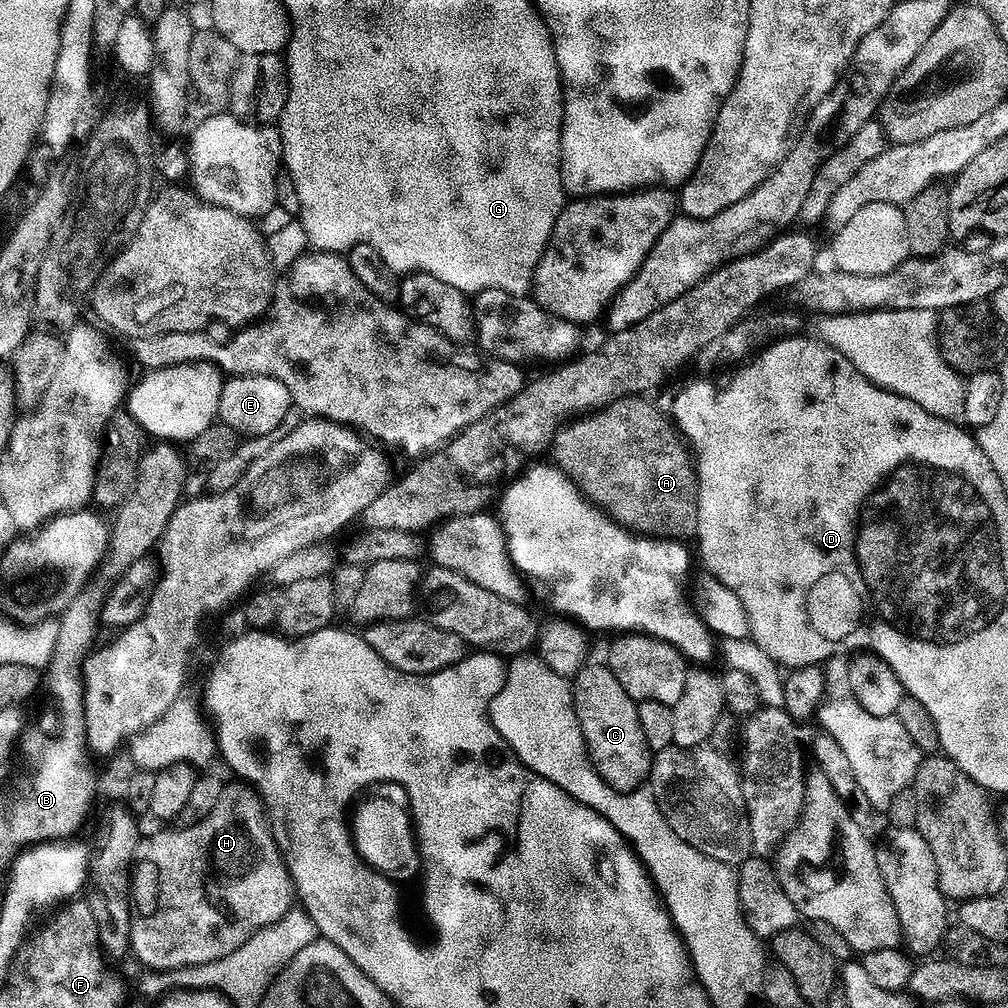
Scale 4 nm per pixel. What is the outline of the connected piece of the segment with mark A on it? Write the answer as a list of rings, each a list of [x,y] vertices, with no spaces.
[[[646,398],[614,400],[611,404],[605,404],[603,408],[593,411],[591,414],[585,414],[563,425],[560,431],[557,432],[556,437],[552,439],[550,456],[553,456],[551,459],[554,461],[555,467],[561,468],[575,482],[580,493],[587,500],[591,500],[600,512],[611,517],[621,528],[627,528],[633,534],[639,534],[649,538],[667,538],[684,542],[687,541],[687,536],[688,539],[695,537],[696,527],[698,526],[698,502],[696,501],[696,469],[694,467],[694,460],[690,455],[689,449],[686,447],[685,441],[682,439],[681,433],[674,427],[673,421],[665,413],[664,417],[650,401],[642,399]]]

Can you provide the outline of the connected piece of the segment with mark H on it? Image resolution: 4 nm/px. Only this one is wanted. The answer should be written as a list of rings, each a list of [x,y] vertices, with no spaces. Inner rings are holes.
[[[244,782],[229,783],[218,798],[214,810],[206,814],[202,819],[196,820],[192,824],[184,824],[180,828],[172,828],[169,832],[156,832],[152,837],[141,839],[140,847],[136,850],[136,859],[130,873],[130,895],[132,898],[132,929],[130,938],[132,946],[131,955],[136,955],[148,970],[163,970],[165,968],[189,968],[198,966],[206,962],[214,962],[218,958],[226,958],[242,942],[246,942],[258,930],[270,926],[278,918],[289,912],[294,906],[294,889],[292,879],[288,873],[288,868],[284,865],[284,853],[276,844],[275,837],[272,836],[269,825],[266,823],[266,813],[264,811],[264,801],[256,788]]]

